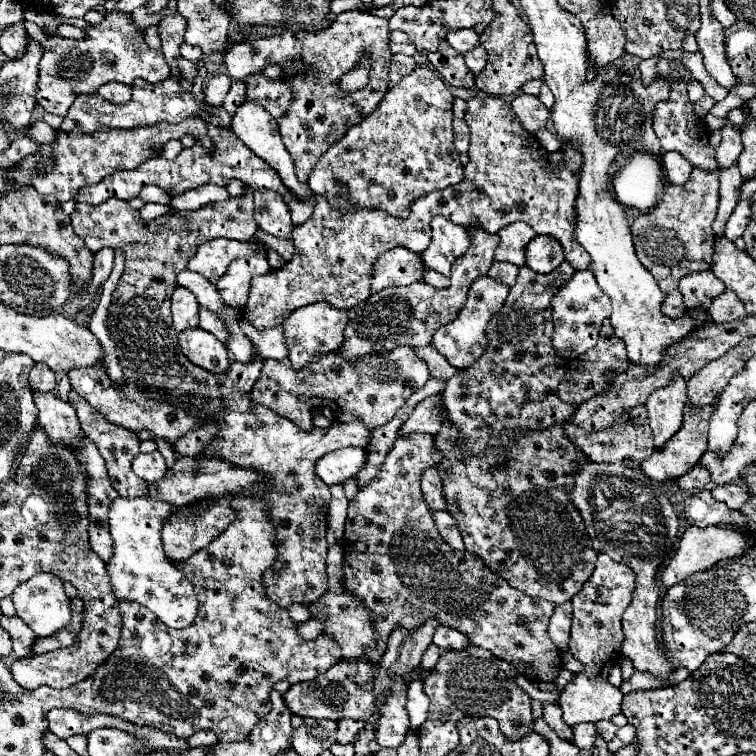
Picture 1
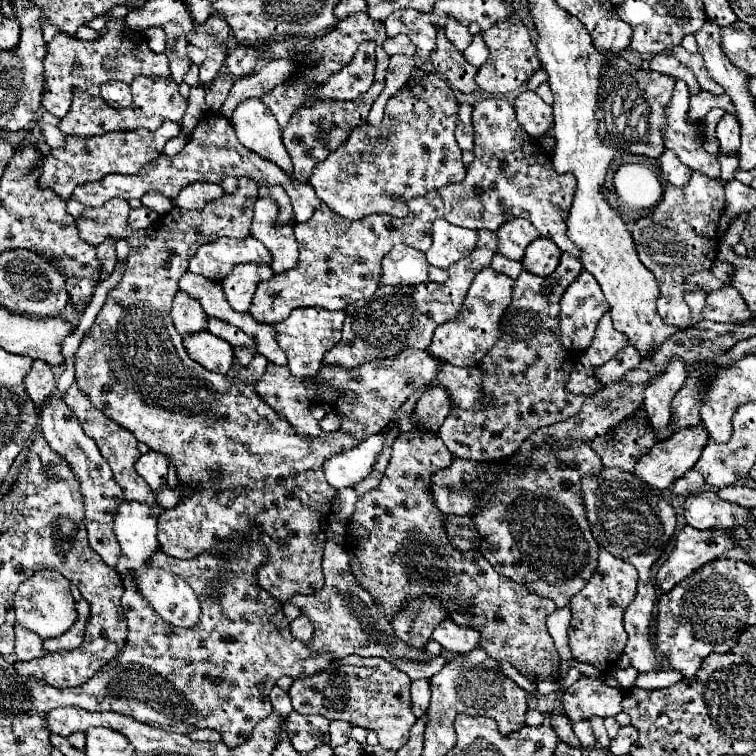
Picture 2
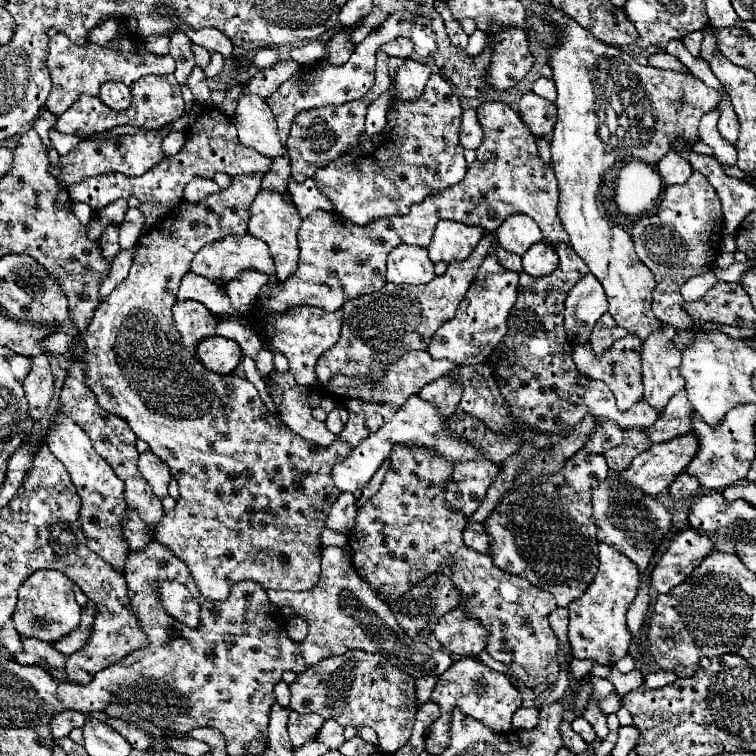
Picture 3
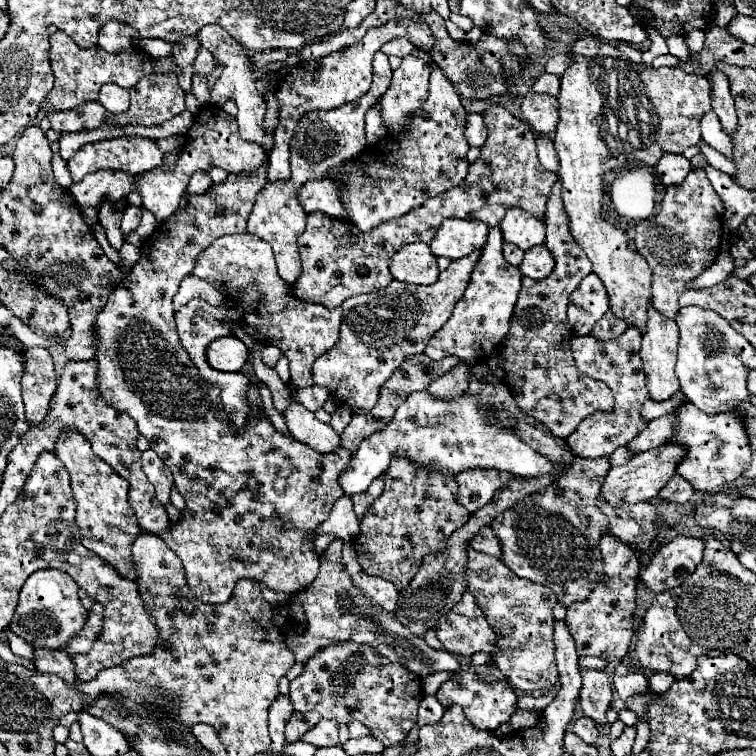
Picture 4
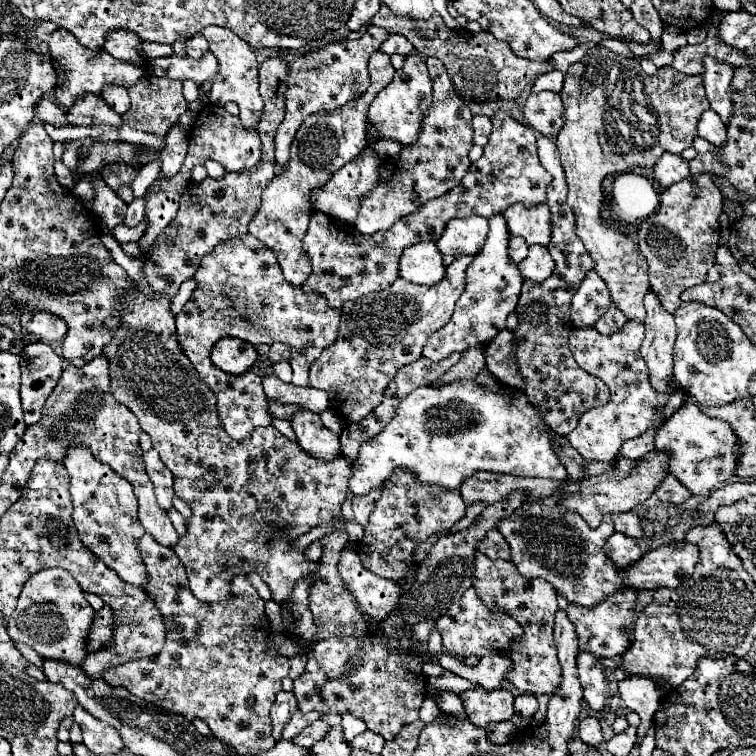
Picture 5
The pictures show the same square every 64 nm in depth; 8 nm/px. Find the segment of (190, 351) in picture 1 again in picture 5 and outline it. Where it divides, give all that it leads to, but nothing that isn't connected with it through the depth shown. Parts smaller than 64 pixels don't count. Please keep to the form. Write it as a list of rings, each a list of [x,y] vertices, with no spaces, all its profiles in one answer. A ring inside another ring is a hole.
[[[222,338],[214,344],[210,360],[216,368],[228,374],[242,374],[258,360],[258,354],[250,342],[240,338]]]

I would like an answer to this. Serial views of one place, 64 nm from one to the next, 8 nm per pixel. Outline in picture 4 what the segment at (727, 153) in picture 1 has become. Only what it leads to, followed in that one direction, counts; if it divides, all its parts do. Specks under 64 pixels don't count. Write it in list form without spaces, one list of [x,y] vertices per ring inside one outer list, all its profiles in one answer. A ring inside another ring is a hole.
[[[712,70],[710,72],[710,86],[712,86],[712,110],[718,114],[724,132],[728,136],[732,136],[736,132],[738,118],[736,118],[734,100],[732,100],[732,94],[730,94],[728,78],[722,72]]]

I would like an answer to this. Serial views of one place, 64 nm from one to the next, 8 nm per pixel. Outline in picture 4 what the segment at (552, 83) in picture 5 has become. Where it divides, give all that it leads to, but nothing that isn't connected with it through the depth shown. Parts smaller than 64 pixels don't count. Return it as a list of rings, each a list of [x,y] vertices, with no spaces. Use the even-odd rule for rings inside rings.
[[[542,74],[534,86],[532,86],[534,92],[540,92],[540,94],[548,94],[548,96],[558,96],[560,92],[560,78],[554,76],[554,74]]]

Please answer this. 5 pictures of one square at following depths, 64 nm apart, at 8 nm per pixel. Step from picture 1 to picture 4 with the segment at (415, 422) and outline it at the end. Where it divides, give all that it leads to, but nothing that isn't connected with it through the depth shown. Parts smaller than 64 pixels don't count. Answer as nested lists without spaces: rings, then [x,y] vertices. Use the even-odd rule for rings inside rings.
[[[460,362],[448,374],[444,374],[444,376],[436,378],[434,382],[430,382],[426,392],[436,396],[436,398],[446,398],[446,400],[448,400],[448,396],[458,396],[460,392],[464,392],[468,388],[468,370],[470,368],[472,368],[472,364]]]

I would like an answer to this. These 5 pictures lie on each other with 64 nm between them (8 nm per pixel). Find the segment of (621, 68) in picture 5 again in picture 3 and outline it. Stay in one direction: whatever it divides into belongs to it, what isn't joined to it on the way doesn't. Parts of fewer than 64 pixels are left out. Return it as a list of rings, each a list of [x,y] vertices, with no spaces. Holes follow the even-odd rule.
[[[546,6],[544,8],[544,22],[552,24],[560,32],[560,40],[548,52],[548,66],[552,68],[552,80],[556,86],[556,124],[552,130],[552,166],[556,178],[560,182],[560,206],[558,216],[570,236],[572,248],[576,254],[586,262],[588,270],[600,280],[608,304],[610,316],[616,320],[618,326],[628,330],[628,334],[638,336],[642,342],[656,330],[661,329],[661,322],[652,312],[652,292],[656,288],[654,274],[640,262],[634,252],[632,236],[616,224],[608,214],[600,198],[600,184],[606,170],[626,158],[640,158],[642,162],[656,164],[666,152],[670,152],[670,144],[676,136],[684,136],[688,144],[698,142],[698,122],[700,118],[714,110],[720,104],[720,92],[708,88],[702,80],[694,78],[692,74],[682,74],[674,70],[658,70],[652,66],[642,66],[626,52],[614,46],[606,46],[596,40],[588,30],[580,28],[568,14],[560,12],[558,8]]]

